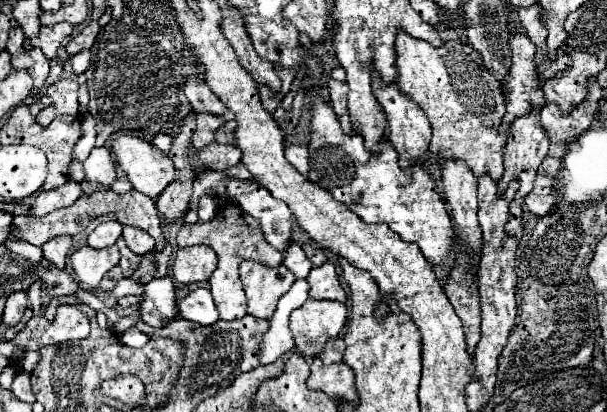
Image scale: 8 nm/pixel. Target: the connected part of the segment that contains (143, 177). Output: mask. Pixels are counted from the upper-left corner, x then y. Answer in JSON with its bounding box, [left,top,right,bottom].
[110,137,174,199]

